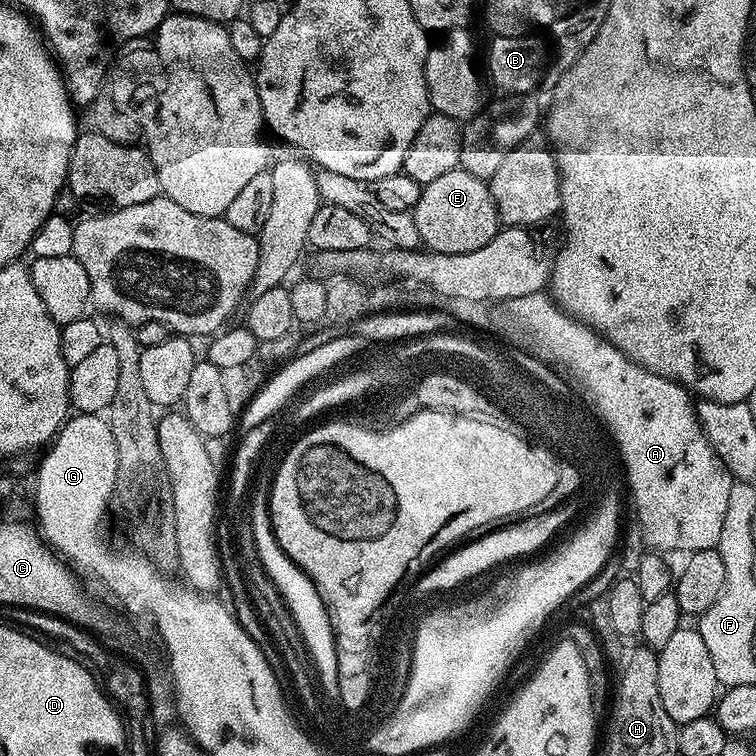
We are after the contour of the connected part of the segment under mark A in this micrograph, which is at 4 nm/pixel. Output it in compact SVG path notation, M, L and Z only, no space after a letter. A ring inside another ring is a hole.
M547 291L509 300L506 308L512 315L513 322L521 324L525 334L536 339L538 347L545 348L554 359L560 360L580 374L592 396L598 394L603 397L600 404L604 406L606 412L609 412L608 418L617 428L616 436L623 441L624 456L627 459L622 463L622 470L628 475L642 532L648 544L646 546L659 552L670 550L684 552L683 554L716 548L734 480L727 466L716 456L712 444L704 433L697 416L693 393L684 385L654 374L640 364L636 365L636 376L628 376L628 368L632 368L635 362L627 356L624 364L620 364L616 356L620 356L622 350L613 348L605 336L586 326L581 320L575 320L573 316L568 315ZM595 352L605 352L606 355L596 358Z

